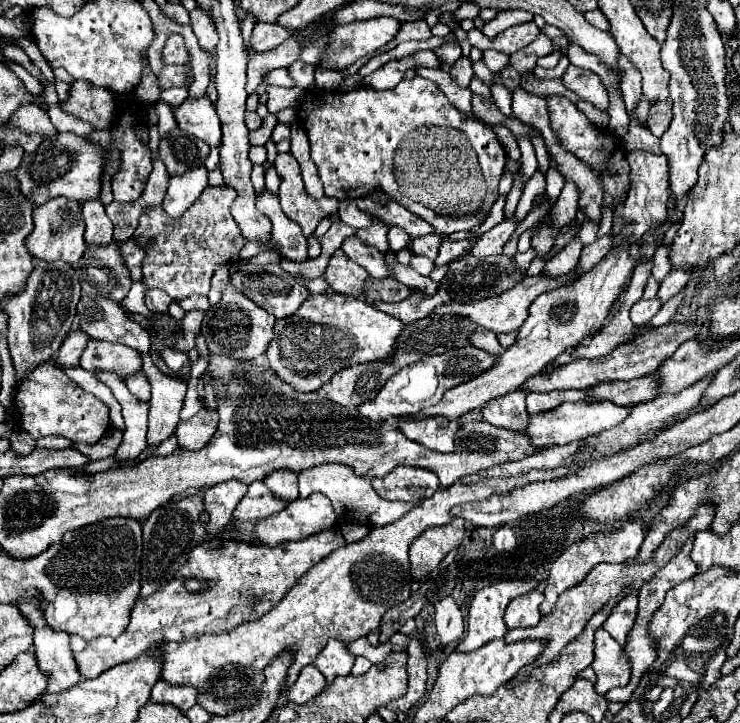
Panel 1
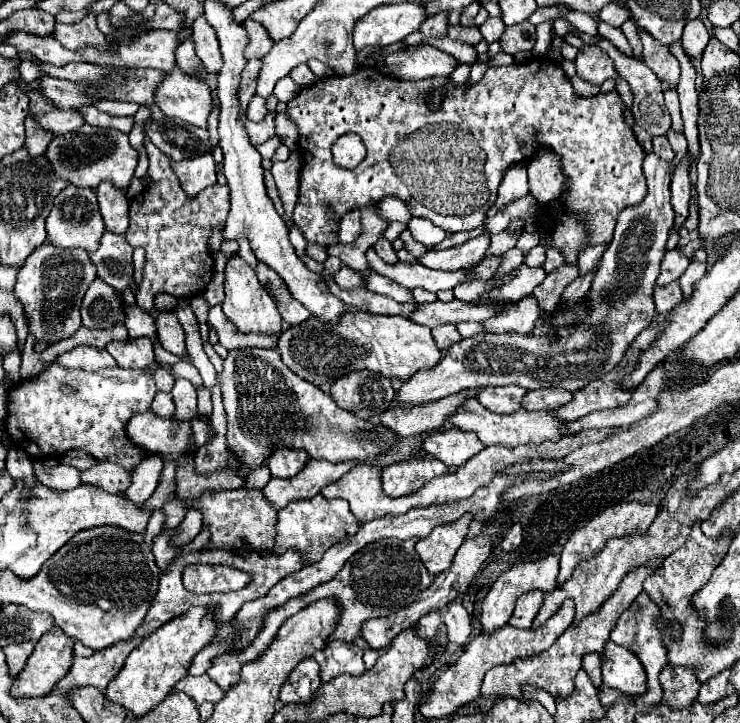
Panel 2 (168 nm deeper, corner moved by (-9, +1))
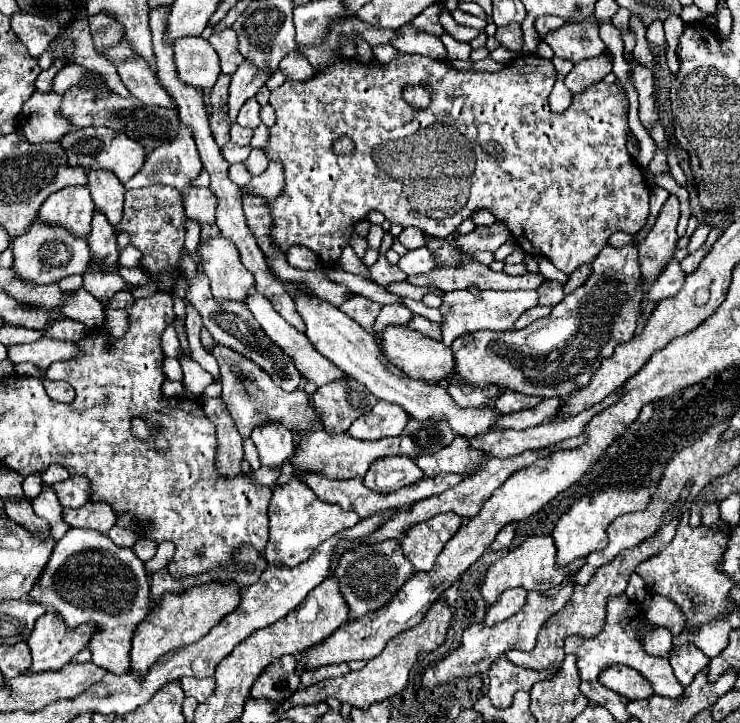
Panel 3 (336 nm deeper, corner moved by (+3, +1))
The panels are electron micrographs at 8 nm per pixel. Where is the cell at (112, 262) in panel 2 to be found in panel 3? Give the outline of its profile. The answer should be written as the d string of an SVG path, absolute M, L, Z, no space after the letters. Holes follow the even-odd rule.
M98 210L94 212L94 218L92 218L92 232L88 236L88 244L94 252L94 260L102 260L108 270L116 270L116 264L118 264L116 228Z

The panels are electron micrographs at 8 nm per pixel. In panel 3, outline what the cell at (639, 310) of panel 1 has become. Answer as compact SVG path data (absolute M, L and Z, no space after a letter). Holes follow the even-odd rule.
M672 260L672 266L668 266L668 270L664 270L664 274L660 274L658 282L652 284L652 290L648 292L648 298L652 302L664 300L664 298L672 298L678 294L678 290L682 288L686 278L686 272L682 270L678 260Z

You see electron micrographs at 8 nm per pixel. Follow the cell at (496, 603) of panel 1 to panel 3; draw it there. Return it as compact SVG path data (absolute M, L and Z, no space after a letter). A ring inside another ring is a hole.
M528 536L518 548L514 548L512 552L508 552L508 556L500 558L498 562L494 562L488 568L486 574L486 582L482 586L482 596L486 600L486 606L492 606L492 602L496 602L496 598L514 586L520 586L524 590L550 590L554 586L560 586L568 576L572 576L582 564L586 562L586 556L576 558L574 562L566 564L566 566L558 566L556 562L556 544L552 536Z

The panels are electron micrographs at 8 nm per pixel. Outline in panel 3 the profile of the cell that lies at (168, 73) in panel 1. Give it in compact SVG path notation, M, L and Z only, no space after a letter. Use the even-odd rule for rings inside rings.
M74 62L66 64L64 70L60 70L60 74L56 74L54 92L56 92L56 94L64 94L70 86L74 86L74 84L76 84L76 86L82 84L82 76L84 76L86 72L88 72L86 68L78 66L78 64L74 64Z

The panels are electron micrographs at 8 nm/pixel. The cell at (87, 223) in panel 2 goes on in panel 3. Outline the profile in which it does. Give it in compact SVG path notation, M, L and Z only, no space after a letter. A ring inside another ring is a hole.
M64 188L52 194L38 212L38 218L48 224L68 226L76 236L88 236L94 214L94 202L88 188Z

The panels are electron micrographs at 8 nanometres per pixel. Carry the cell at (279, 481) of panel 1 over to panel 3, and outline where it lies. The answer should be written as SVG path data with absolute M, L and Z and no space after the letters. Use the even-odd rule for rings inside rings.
M264 422L250 436L260 452L262 466L282 466L294 452L292 432L280 422Z

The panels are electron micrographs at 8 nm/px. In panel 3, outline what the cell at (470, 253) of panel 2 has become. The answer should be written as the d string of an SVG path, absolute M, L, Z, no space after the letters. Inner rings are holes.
M424 246L424 248L418 248L418 250L412 250L412 252L408 252L406 256L400 258L398 268L400 268L402 272L406 272L408 276L410 276L410 274L414 274L414 276L426 274L426 272L430 272L430 270L434 268L432 254L430 254L430 250L428 250L426 246Z

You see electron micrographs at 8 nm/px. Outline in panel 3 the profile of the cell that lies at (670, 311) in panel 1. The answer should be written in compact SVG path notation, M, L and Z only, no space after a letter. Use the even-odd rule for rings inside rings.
M700 246L696 252L692 252L686 260L682 260L682 266L684 266L684 272L694 272L698 266L700 266L700 262L704 260L704 256L708 254L708 250L706 250L706 246Z

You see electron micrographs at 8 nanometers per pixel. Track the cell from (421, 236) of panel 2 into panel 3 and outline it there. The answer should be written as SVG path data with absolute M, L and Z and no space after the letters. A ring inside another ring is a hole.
M404 228L402 234L398 236L398 240L400 240L408 250L416 250L416 248L426 246L426 240L424 240L422 230L416 230L416 228Z

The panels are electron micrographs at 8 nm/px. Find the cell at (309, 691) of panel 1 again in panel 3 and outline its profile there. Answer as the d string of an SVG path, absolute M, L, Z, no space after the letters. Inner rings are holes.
M284 656L272 662L268 670L256 678L250 696L252 698L272 698L274 702L288 700L298 690L298 660L296 656Z

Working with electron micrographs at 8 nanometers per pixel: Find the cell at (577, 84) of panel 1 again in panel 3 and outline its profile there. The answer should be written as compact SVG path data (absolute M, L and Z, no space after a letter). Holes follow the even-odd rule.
M594 14L582 20L566 20L564 26L550 30L542 40L554 50L556 56L568 58L574 64L584 58L594 58L606 50L600 38L600 22Z

